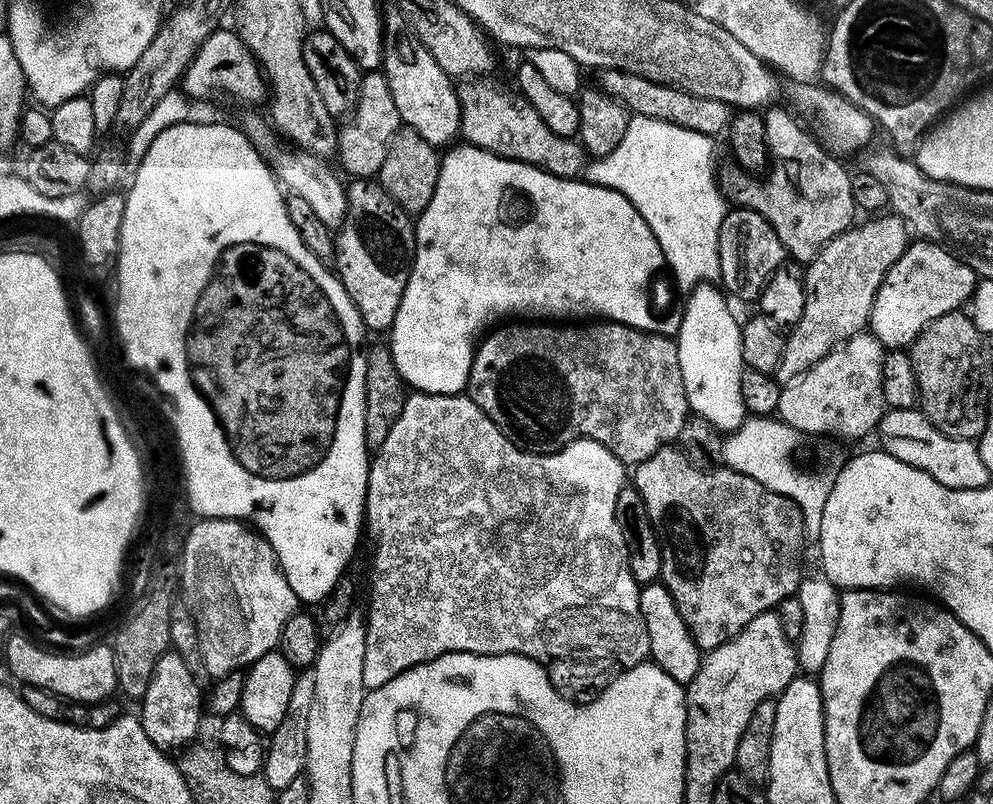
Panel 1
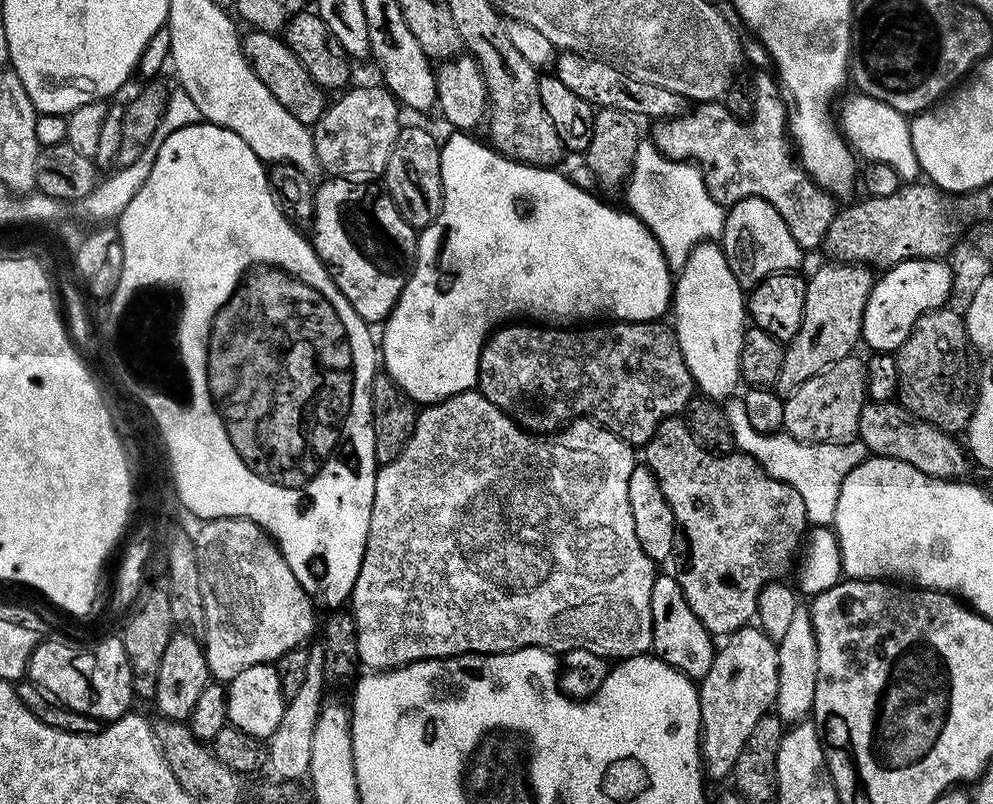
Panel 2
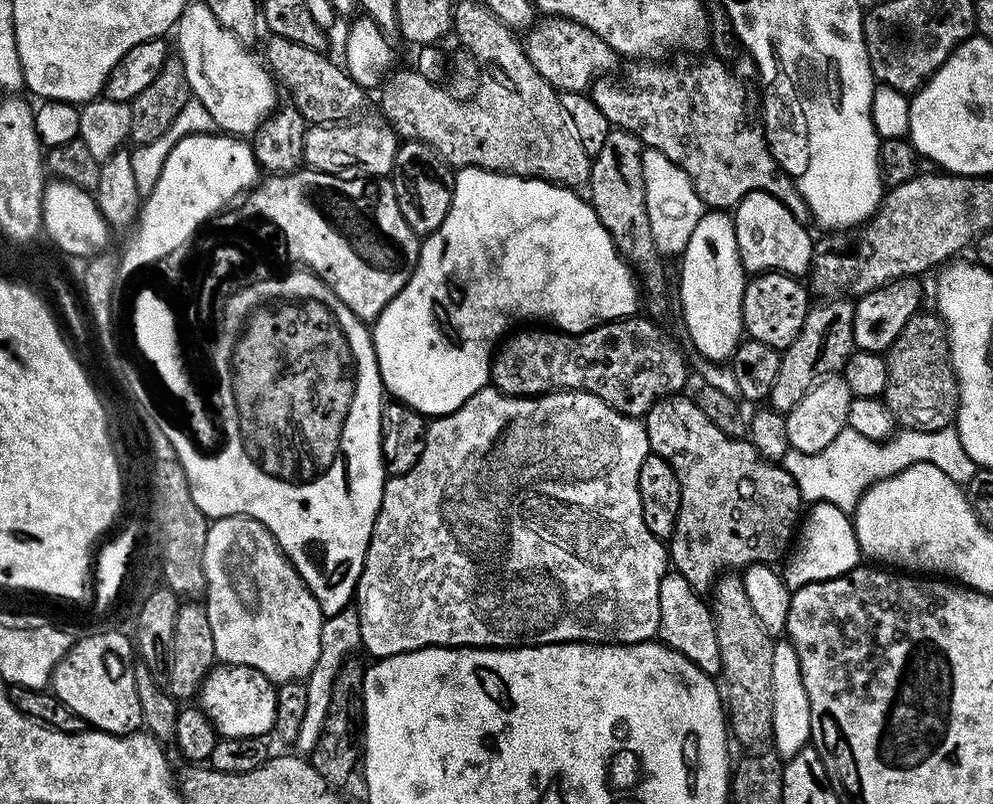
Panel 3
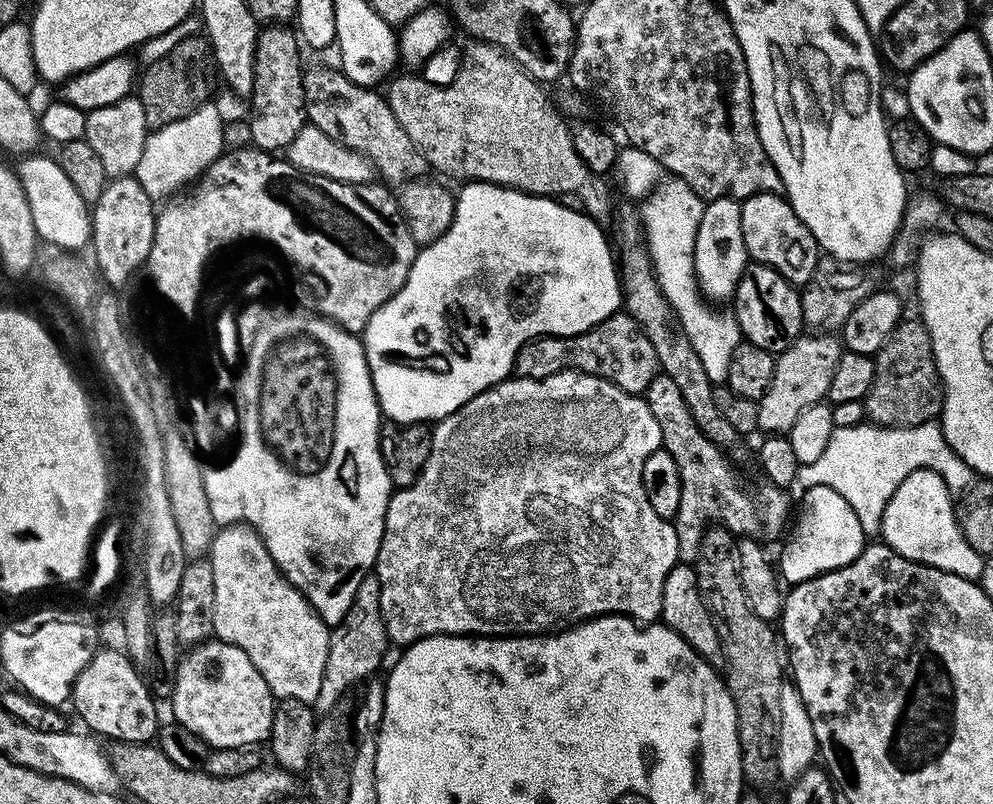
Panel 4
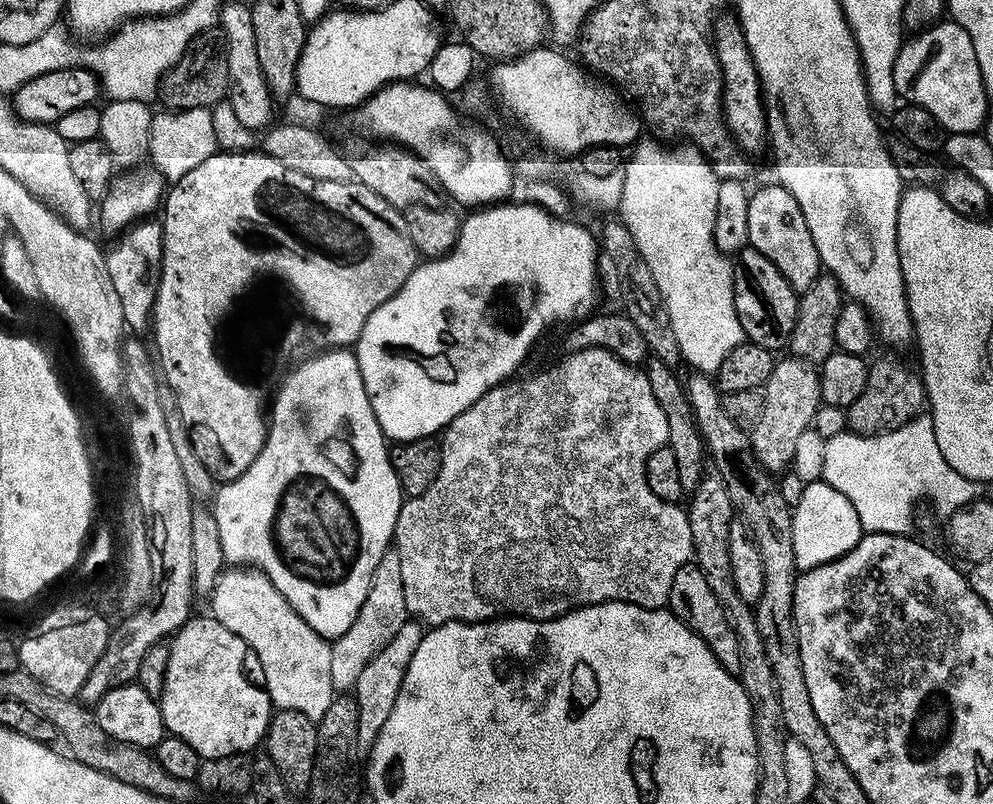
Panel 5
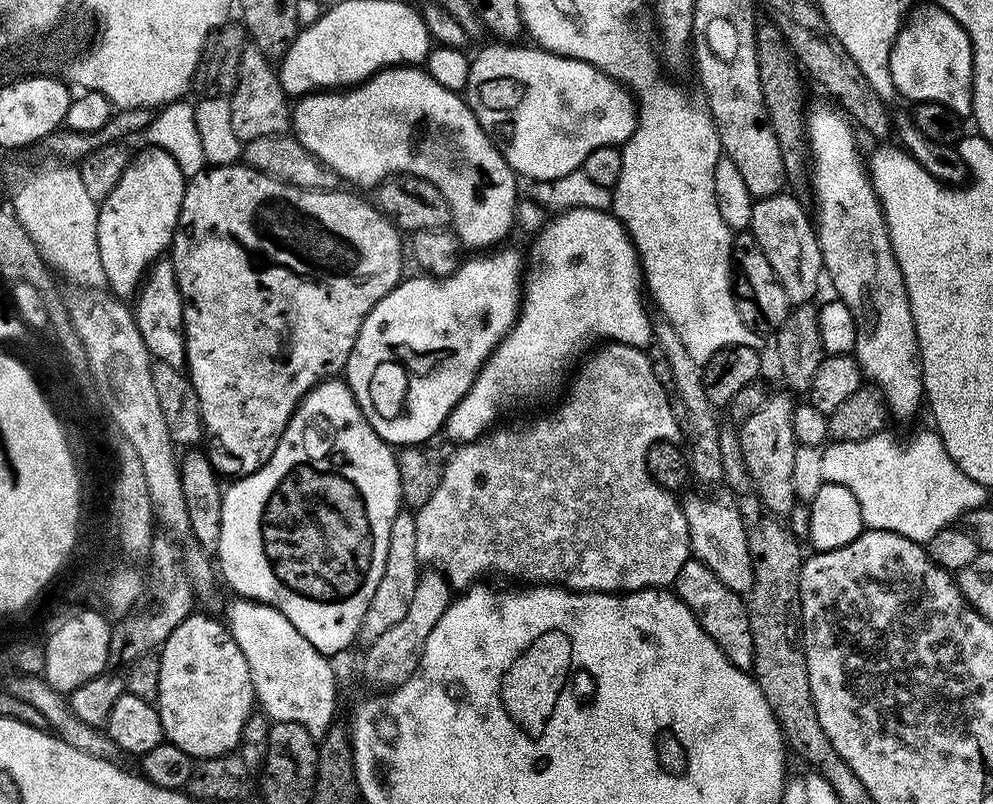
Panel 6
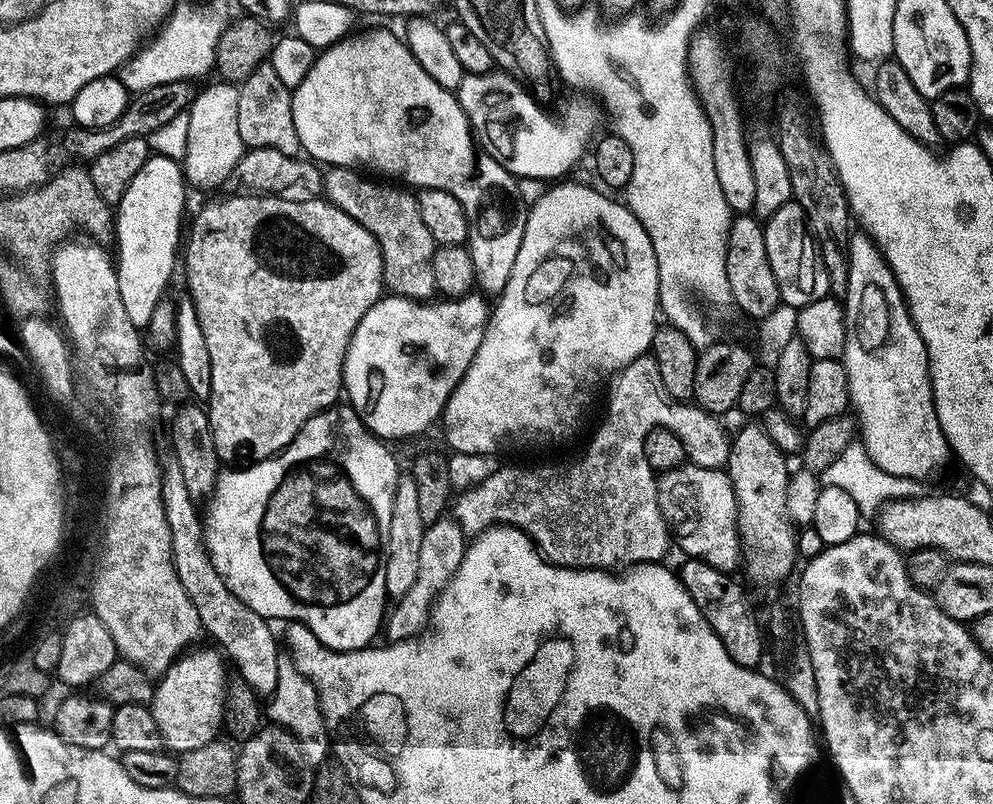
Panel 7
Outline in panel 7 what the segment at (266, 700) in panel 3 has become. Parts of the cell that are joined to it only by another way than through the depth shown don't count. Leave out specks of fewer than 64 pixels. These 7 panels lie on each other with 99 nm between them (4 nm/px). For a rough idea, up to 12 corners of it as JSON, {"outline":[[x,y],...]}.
{"outline":[[187,651],[157,681],[149,704],[180,752],[221,735],[226,660]]}

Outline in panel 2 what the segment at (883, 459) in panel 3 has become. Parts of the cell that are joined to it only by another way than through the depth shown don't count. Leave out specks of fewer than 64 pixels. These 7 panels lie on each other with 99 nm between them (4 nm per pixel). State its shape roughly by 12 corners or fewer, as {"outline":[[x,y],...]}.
{"outline":[[727,401],[733,445],[794,486],[813,525],[831,525],[842,482],[866,458],[859,439],[804,444],[759,433]]}

